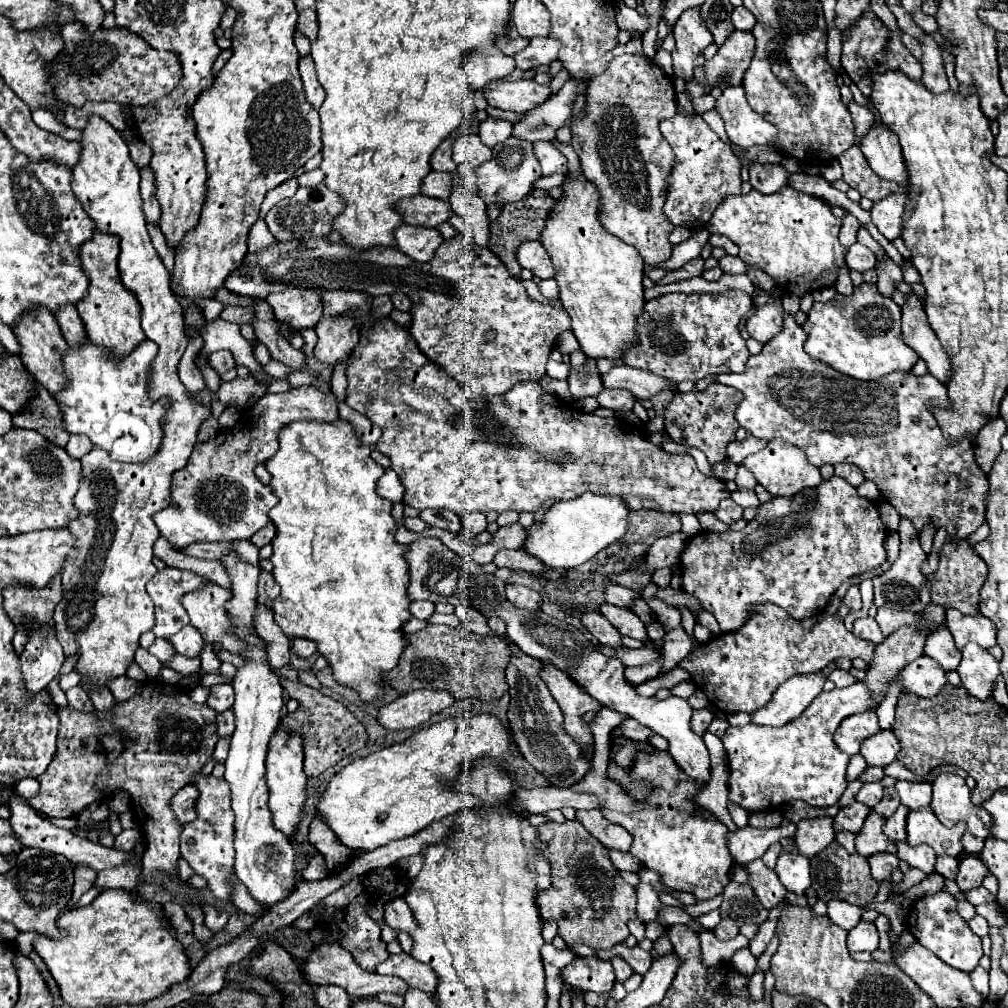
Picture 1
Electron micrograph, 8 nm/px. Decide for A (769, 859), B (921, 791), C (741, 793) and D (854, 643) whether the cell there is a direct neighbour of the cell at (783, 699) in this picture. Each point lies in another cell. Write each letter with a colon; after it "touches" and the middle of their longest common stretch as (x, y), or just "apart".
A: apart
B: apart
C: touches (789, 721)
D: touches (783, 683)

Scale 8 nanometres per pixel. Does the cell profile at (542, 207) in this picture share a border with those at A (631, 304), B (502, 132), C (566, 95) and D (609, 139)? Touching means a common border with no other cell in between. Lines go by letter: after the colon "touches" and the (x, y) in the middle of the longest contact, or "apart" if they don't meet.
A: touches (546, 220)
B: apart
C: apart
D: apart

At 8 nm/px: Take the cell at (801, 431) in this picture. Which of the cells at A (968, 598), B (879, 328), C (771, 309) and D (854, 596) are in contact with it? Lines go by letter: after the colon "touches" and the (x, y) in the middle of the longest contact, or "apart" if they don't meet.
A: touches (955, 544)
B: touches (841, 371)
C: touches (780, 332)
D: apart

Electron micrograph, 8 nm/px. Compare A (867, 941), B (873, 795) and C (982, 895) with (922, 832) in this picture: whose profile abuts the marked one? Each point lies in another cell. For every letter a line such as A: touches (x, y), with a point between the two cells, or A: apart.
A: apart
B: apart
C: apart

